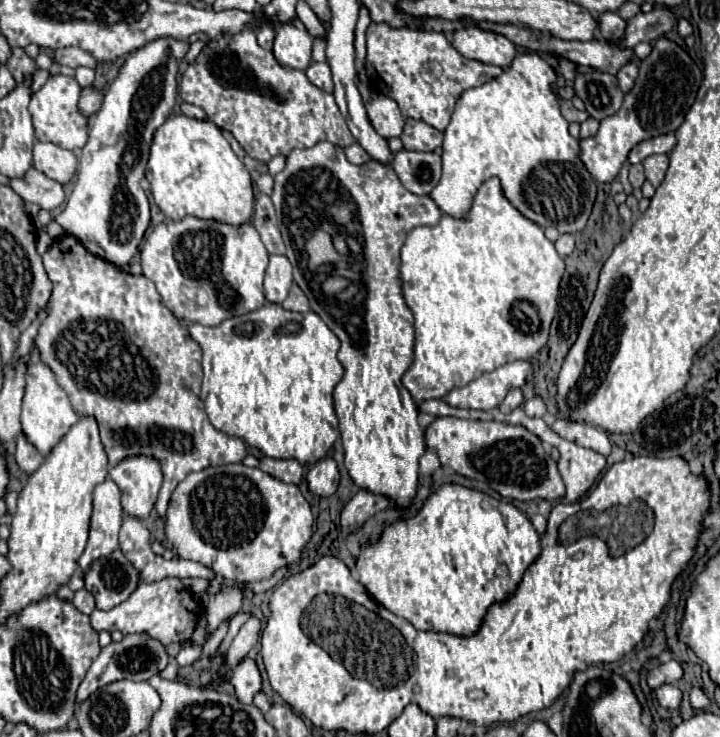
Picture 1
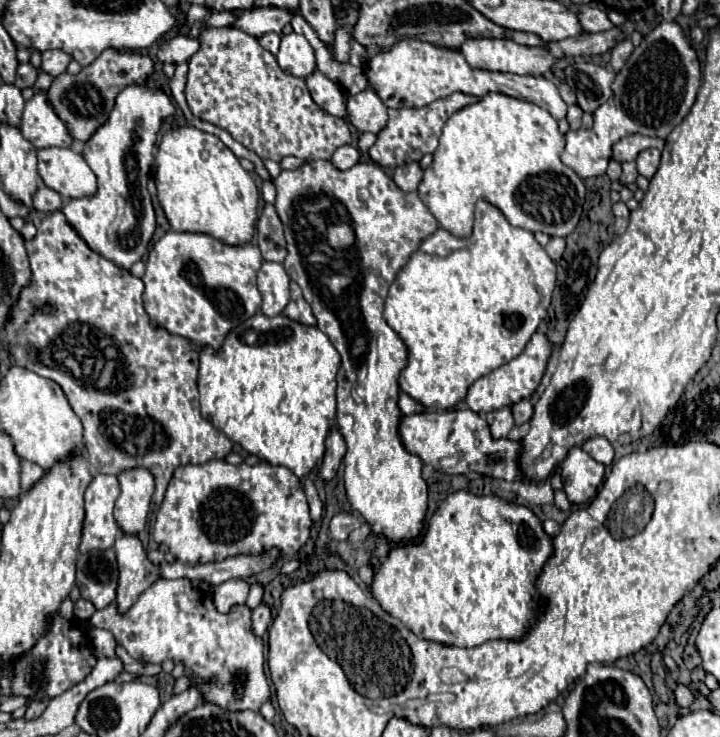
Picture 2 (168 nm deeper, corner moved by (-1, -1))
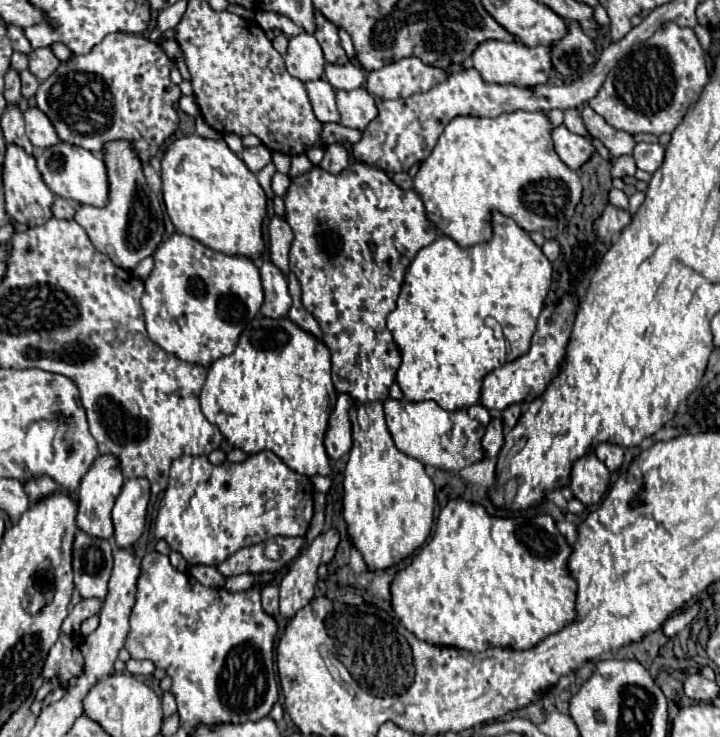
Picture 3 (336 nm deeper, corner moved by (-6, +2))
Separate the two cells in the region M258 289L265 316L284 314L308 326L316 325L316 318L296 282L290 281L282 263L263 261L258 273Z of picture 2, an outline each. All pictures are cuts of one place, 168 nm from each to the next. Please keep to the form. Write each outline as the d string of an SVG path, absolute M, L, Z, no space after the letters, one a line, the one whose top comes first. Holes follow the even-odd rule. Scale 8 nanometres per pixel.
M263 261L257 285L262 298L260 311L270 317L281 315L290 299L290 277L283 264Z
M290 281L290 299L282 314L288 316L291 320L301 322L301 324L308 326L316 325L315 315L296 282Z

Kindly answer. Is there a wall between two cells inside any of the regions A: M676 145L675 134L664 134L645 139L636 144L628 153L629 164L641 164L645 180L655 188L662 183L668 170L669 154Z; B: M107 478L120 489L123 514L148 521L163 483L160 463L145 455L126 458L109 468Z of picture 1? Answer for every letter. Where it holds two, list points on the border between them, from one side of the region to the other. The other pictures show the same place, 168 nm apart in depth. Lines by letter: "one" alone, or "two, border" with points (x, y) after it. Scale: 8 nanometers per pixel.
A: two, border (666, 154), (650, 154), (641, 164)
B: one

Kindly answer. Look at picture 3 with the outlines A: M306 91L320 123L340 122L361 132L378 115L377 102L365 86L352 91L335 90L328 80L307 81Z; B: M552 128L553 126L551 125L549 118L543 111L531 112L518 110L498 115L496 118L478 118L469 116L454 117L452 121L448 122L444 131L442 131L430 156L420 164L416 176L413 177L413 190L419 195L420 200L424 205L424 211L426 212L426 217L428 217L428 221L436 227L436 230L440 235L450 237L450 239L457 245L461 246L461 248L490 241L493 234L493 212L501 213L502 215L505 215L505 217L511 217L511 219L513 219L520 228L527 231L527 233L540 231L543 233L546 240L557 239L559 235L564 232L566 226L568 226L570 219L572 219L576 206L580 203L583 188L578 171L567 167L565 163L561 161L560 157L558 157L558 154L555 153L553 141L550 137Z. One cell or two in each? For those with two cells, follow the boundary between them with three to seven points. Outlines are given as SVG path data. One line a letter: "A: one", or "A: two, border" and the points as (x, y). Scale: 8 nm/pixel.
A: two, border (335, 90), (335, 105), (339, 113), (339, 121)
B: one

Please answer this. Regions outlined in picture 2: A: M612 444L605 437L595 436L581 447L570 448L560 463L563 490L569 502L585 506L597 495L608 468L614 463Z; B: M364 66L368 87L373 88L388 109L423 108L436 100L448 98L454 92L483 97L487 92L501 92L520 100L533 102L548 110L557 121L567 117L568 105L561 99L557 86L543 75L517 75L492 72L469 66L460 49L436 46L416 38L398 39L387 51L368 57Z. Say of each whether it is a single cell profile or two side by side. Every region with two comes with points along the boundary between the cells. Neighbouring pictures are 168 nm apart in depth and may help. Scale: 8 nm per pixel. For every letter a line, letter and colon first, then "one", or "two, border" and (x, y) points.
A: two, border (579, 447), (593, 458), (607, 468)
B: one

